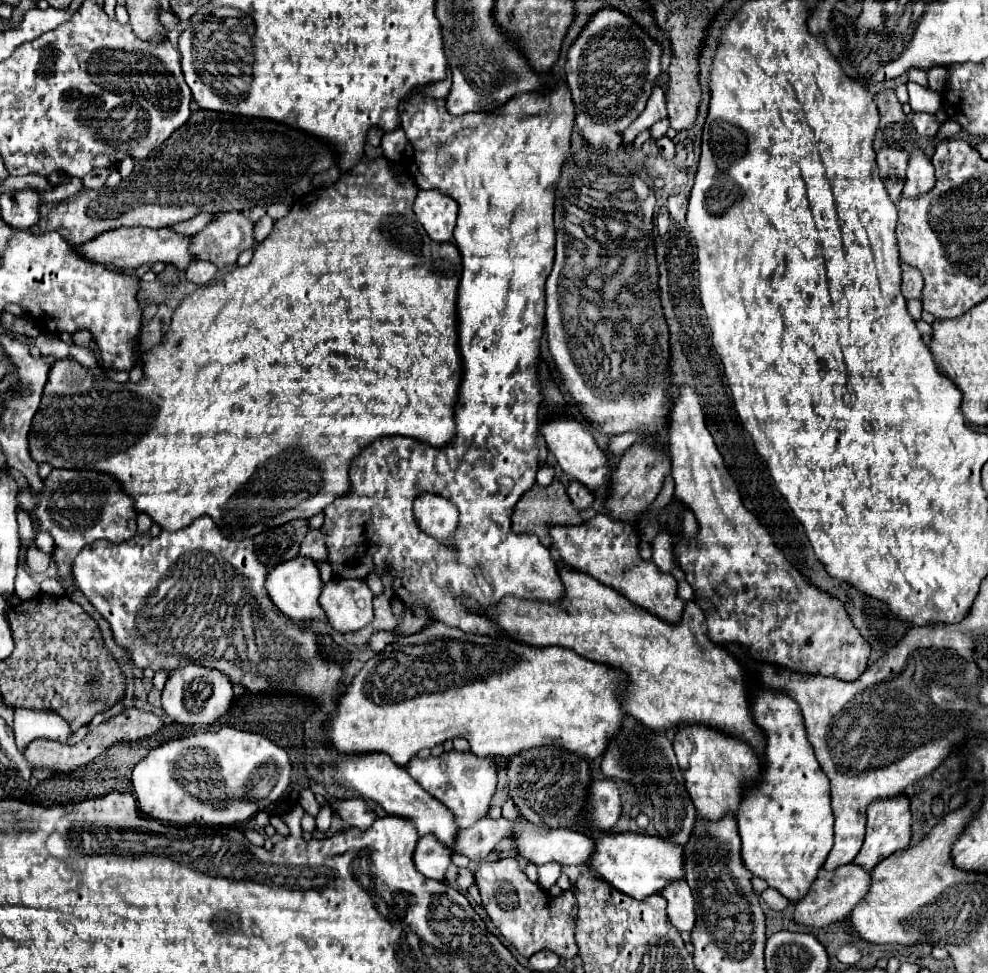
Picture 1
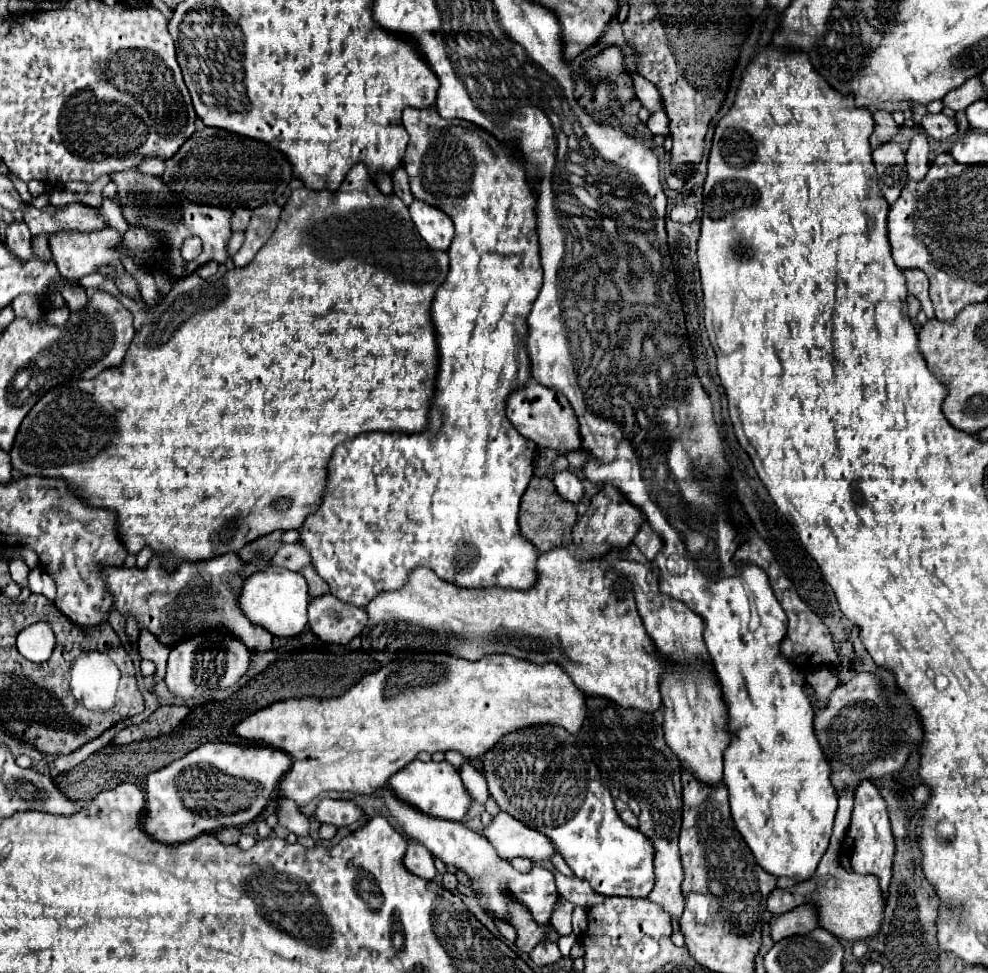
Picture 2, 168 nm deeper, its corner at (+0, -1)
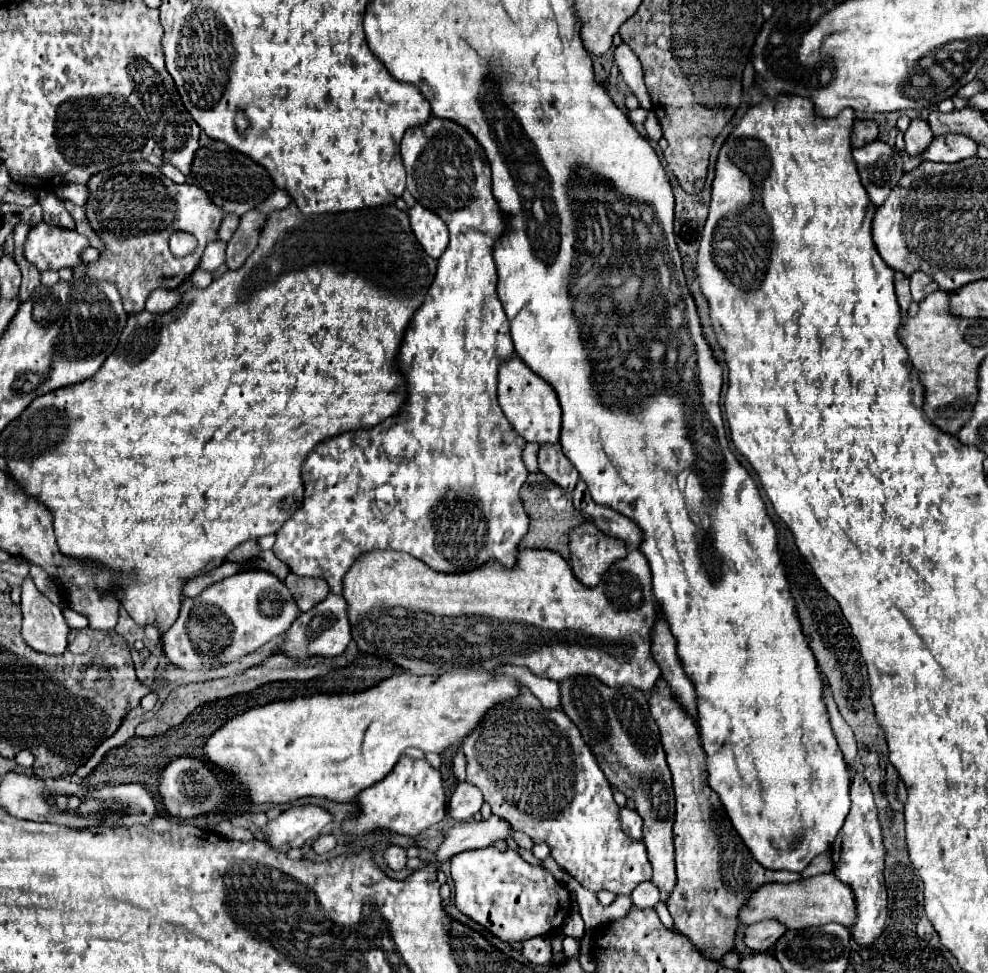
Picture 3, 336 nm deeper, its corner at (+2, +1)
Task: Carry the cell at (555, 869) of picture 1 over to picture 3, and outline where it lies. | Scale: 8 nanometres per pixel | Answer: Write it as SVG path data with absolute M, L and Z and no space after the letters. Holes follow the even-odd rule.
M485 847L457 853L451 857L451 877L455 885L457 909L507 943L525 941L537 935L545 935L549 931L557 931L563 925L565 917L571 913L571 893L567 891L567 887L561 885L545 867L527 863L513 849L503 853L495 847Z

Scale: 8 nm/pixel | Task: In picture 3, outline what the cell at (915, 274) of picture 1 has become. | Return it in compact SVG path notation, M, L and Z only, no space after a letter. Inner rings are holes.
M923 271L913 273L909 279L911 279L911 295L913 295L913 301L917 301L917 303L923 301L929 293L937 291L937 285L933 285L931 277Z

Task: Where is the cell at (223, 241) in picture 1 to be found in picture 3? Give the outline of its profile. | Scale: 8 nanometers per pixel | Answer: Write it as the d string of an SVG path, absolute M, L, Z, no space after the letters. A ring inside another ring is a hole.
M131 161L125 165L117 165L113 169L95 173L95 177L89 179L89 203L85 205L87 219L91 227L99 233L99 237L105 241L107 251L101 253L101 257L95 263L87 265L87 275L99 281L113 283L121 297L123 297L123 309L127 313L139 313L145 309L145 299L153 289L177 289L197 267L201 253L205 251L207 243L217 241L217 229L223 219L223 209L213 203L213 199L199 189L193 183L177 185L171 179L167 179L159 167L153 167L145 161ZM173 231L189 231L197 237L199 245L197 249L187 257L173 257L169 251L169 237Z

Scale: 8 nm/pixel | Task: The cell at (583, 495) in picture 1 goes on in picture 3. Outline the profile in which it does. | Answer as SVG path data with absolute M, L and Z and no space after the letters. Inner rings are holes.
M559 443L557 445L543 445L539 449L539 469L551 481L555 481L559 487L563 487L567 493L571 493L577 485L579 473L569 463L569 459L563 455Z

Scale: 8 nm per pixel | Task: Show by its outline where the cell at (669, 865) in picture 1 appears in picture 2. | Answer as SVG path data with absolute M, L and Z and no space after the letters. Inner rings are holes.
M543 723L543 727L525 727L525 731L511 731L511 735L503 735L503 739L495 747L491 747L491 751L487 751L487 755L483 755L483 773L485 773L487 787L489 787L489 797L495 799L495 803L499 805L499 809L505 811L505 813L509 813L511 817L519 819L527 827L543 833L547 839L551 839L551 843L563 855L563 859L567 861L567 865L571 867L571 871L579 879L585 879L591 885L593 891L597 891L597 893L601 893L605 897L613 897L613 895L615 897L647 897L649 895L649 891L654 887L653 847L651 847L651 841L639 829L631 829L631 827L627 827L619 819L619 813L615 811L609 787L605 785L599 769L595 767L593 757L591 757L587 745L577 735L571 735L569 731L563 731L561 727L551 727L549 723Z

